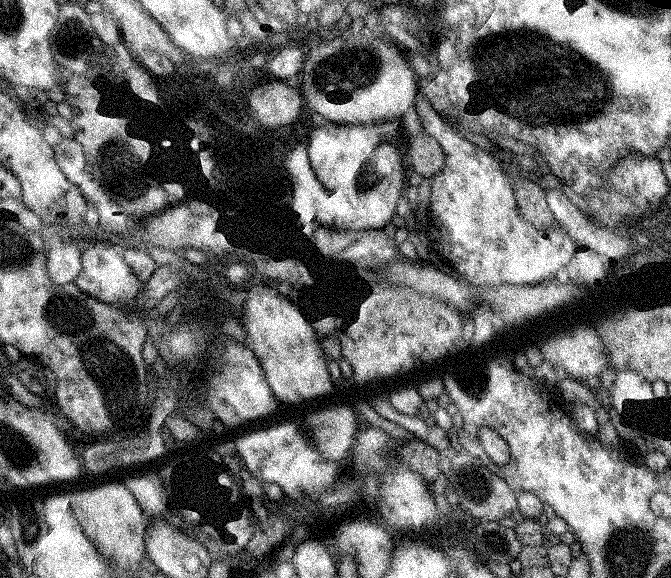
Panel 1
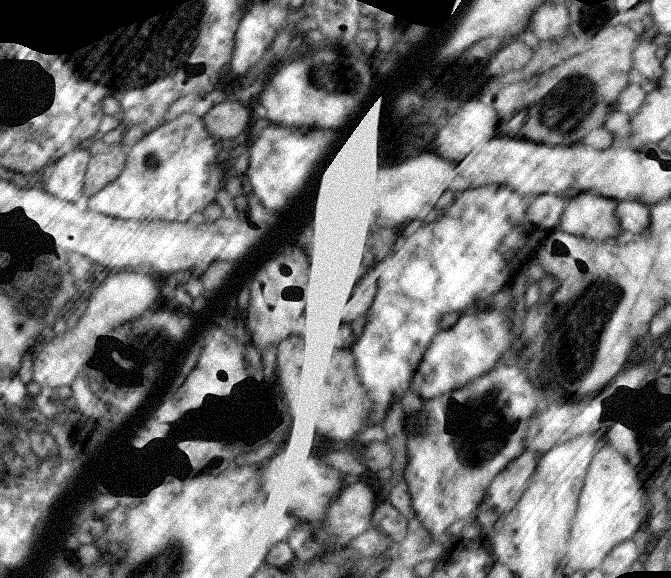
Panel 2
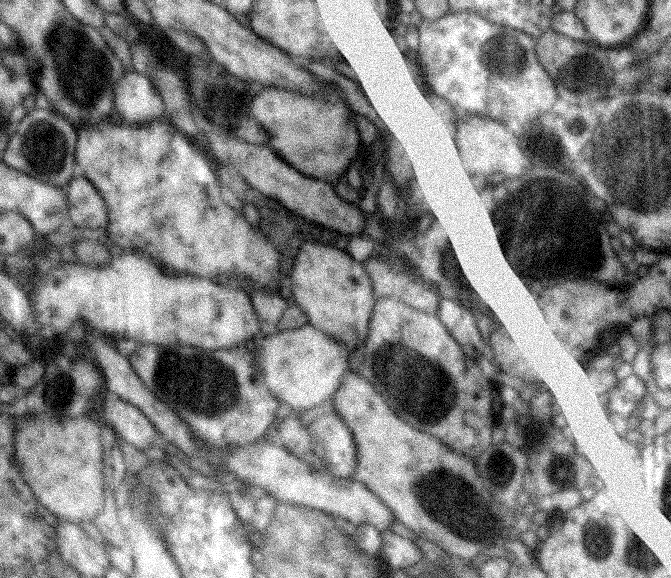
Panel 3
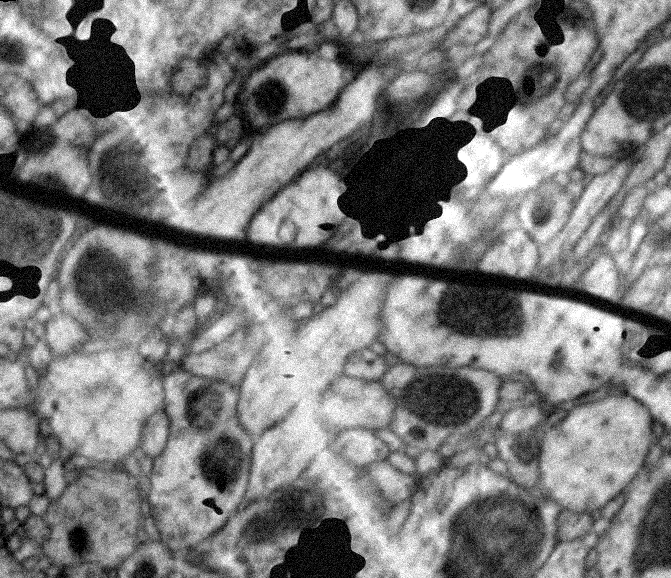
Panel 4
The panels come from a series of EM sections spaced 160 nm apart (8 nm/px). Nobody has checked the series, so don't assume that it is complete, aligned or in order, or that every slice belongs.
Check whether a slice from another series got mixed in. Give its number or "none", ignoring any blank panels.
none

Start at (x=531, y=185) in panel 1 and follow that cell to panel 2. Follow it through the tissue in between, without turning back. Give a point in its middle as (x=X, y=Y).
(x=105, y=167)

